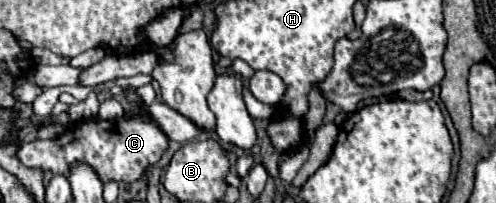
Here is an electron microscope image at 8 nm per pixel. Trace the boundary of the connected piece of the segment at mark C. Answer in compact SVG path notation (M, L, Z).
M140 100L136 108L130 110L130 116L118 120L90 120L82 124L68 124L66 130L52 140L34 140L18 148L16 156L28 168L38 168L42 172L50 170L52 174L68 176L72 164L84 162L98 172L98 178L106 182L136 182L140 180L150 166L154 166L168 148L168 136L146 116L144 102Z

